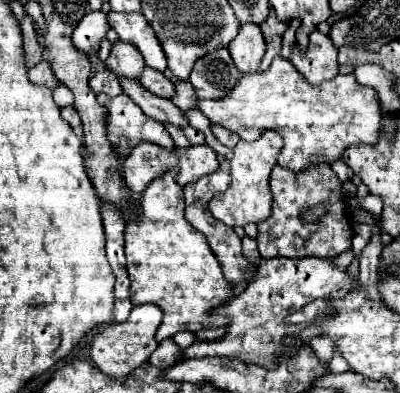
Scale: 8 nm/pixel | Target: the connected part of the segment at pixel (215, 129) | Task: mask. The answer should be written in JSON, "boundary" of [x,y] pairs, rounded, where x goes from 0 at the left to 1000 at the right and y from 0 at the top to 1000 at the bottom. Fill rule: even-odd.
{"boundary":[[[530,318],[530,338],[535,338],[535,349],[540,349],[555,369],[565,369],[570,379],[585,379],[585,374],[590,374],[590,364],[600,359],[600,349],[595,349],[595,344],[575,338],[570,328],[560,328],[560,323],[550,323],[550,318]]]}

